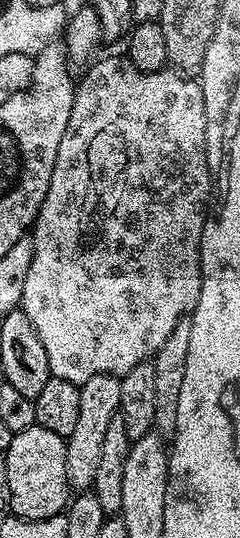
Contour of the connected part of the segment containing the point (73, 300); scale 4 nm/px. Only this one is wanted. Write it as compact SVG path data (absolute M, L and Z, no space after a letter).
M124 56L99 58L87 67L88 72L84 79L79 79L76 88L70 120L66 123L62 144L58 144L50 188L30 231L34 260L30 260L30 272L26 275L20 301L26 316L30 316L30 324L34 324L34 332L38 332L38 340L42 340L42 348L46 348L46 360L50 360L52 377L77 384L99 374L122 376L130 372L134 364L155 358L158 348L166 344L166 336L170 336L176 325L196 307L200 295L200 241L206 221L204 213L207 210L209 213L210 195L214 190L212 168L208 165L206 152L206 104L199 81L172 68L146 72Z

